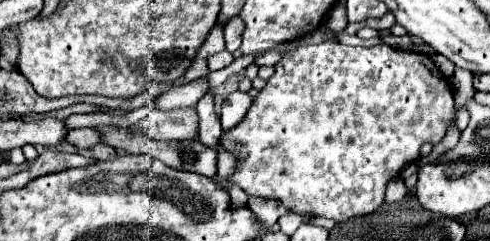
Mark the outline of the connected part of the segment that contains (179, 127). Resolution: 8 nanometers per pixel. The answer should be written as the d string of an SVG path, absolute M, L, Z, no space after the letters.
M154 109L144 121L136 125L156 141L184 141L198 137L196 109Z

